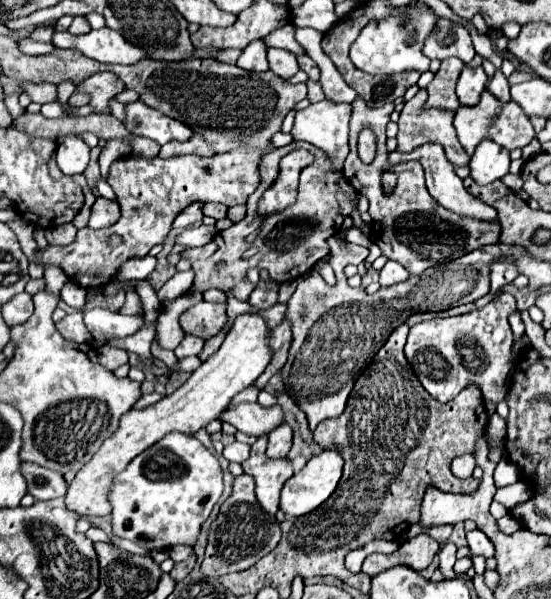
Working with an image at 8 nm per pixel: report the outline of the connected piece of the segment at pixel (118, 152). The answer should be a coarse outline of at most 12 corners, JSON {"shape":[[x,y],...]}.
{"shape":[[108,141],[100,153],[102,177],[130,153],[124,141]]}

